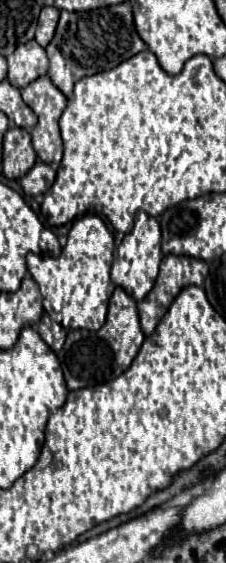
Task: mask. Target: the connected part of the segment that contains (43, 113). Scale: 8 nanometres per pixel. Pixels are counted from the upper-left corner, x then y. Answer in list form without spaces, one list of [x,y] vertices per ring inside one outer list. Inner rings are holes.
[[[39,77],[21,89],[25,103],[37,113],[38,122],[31,131],[31,141],[35,153],[41,161],[59,165],[63,157],[63,143],[59,135],[59,117],[61,117],[67,98],[47,77]]]

